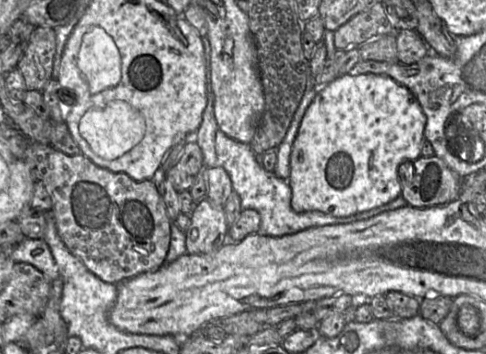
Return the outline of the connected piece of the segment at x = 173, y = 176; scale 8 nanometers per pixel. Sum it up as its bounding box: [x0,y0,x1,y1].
[166,142,203,193]

